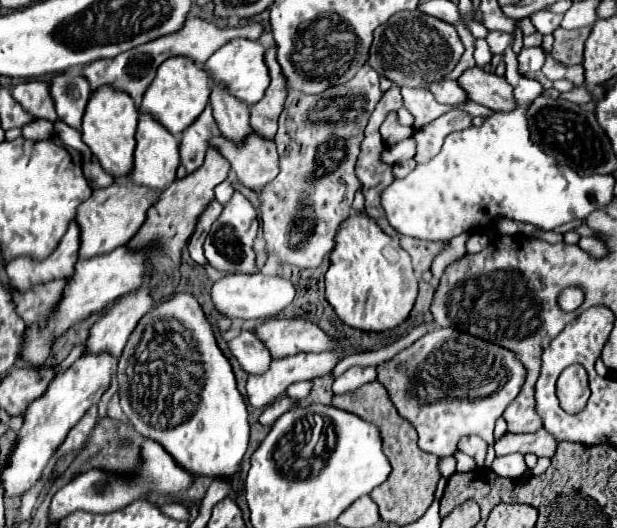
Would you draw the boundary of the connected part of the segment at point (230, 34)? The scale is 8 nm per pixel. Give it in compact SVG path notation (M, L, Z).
M188 18L184 28L176 34L168 34L168 36L162 36L162 38L156 38L144 46L136 46L124 54L120 54L118 58L112 58L112 60L96 60L88 66L82 68L80 76L84 76L88 80L88 84L92 86L92 92L96 92L100 86L112 86L114 90L118 92L124 92L128 94L136 108L140 106L140 98L144 94L144 90L150 86L150 82L154 80L154 74L156 74L156 68L166 60L166 58L172 58L172 56L188 56L192 58L198 66L204 66L204 62L220 48L224 46L226 42L230 42L232 38L248 38L248 40L258 40L262 36L262 26L260 24L248 24L248 26L236 26L236 28L218 28L214 24L208 24L206 20L202 18Z

